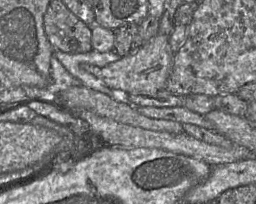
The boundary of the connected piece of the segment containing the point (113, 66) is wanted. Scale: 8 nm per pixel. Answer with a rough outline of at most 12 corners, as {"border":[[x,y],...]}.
{"border":[[159,33],[105,67],[82,68],[127,94],[165,88],[173,56]]}

